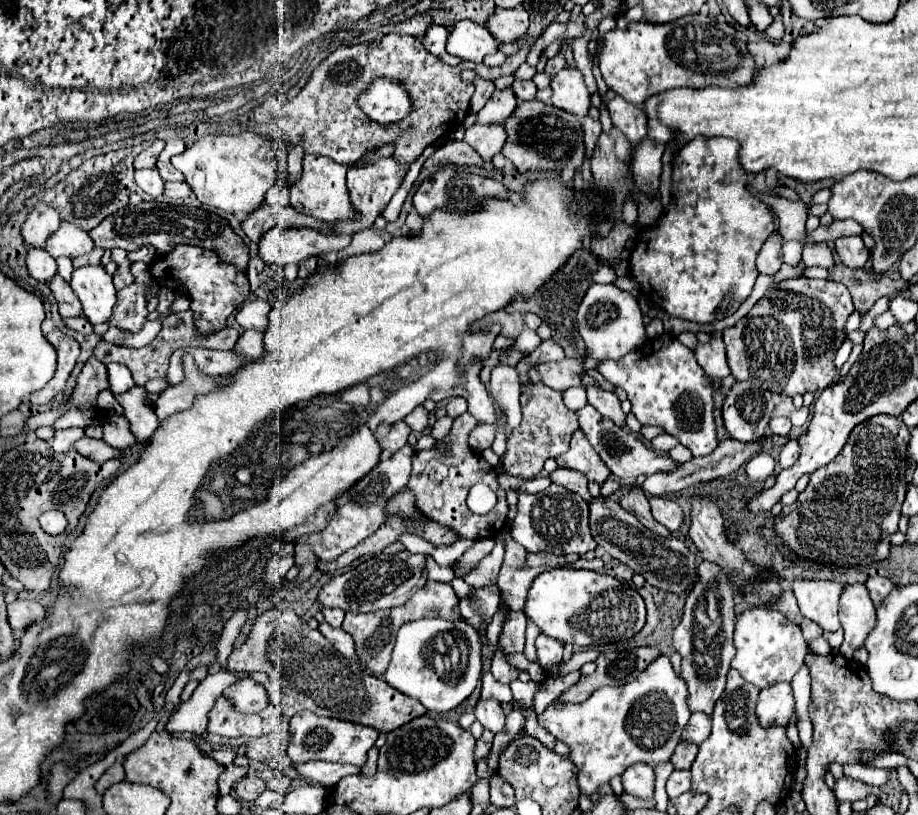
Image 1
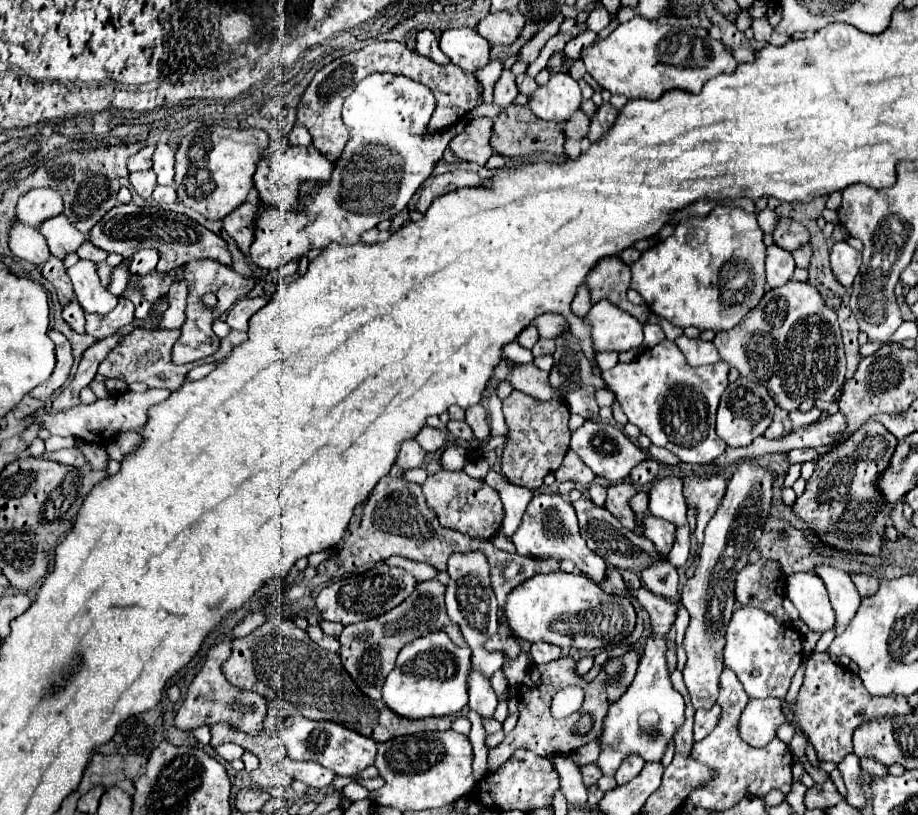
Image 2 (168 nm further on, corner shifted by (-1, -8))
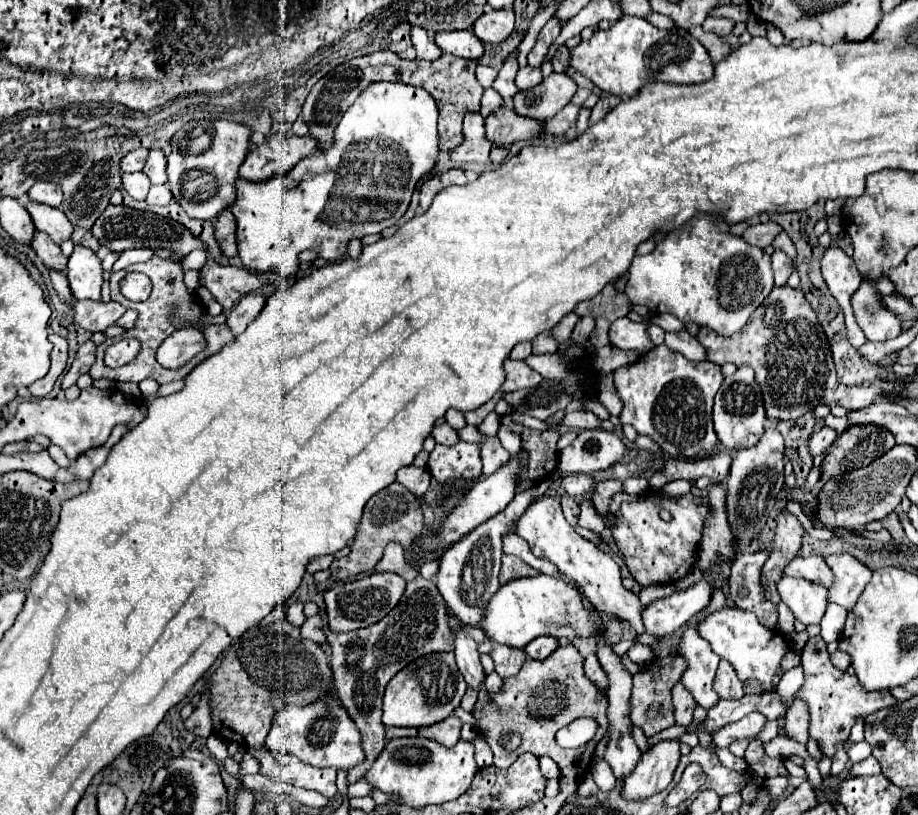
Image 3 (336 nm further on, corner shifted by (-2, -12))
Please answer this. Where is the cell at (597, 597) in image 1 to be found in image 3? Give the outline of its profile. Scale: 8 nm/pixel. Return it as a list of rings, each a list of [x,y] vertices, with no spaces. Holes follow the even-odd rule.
[[[539,574],[535,578],[519,578],[511,580],[505,586],[499,588],[499,592],[493,596],[493,600],[487,606],[483,630],[487,636],[499,644],[513,646],[513,648],[525,648],[531,640],[539,636],[555,636],[559,638],[591,638],[599,630],[601,614],[595,608],[587,608],[581,592],[573,586],[563,582],[557,576],[545,576]]]

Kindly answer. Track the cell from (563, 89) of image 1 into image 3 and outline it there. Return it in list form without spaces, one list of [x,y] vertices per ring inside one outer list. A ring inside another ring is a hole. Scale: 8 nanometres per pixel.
[[[553,72],[537,88],[523,90],[513,98],[515,112],[535,120],[549,120],[571,102],[575,92],[577,84],[569,74]]]

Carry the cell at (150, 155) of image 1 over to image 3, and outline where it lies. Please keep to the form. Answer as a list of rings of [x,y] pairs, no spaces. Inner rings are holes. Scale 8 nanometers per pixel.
[[[137,148],[129,154],[123,156],[121,160],[121,172],[137,172],[137,170],[143,170],[143,164],[145,164],[145,158],[147,158],[149,150],[147,148]]]

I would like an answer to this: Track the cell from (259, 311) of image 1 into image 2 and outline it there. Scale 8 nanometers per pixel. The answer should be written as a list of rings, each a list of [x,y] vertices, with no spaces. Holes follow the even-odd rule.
[[[244,298],[240,302],[236,302],[228,316],[226,316],[226,322],[230,328],[234,330],[246,330],[248,328],[248,320],[266,304],[264,298]]]

